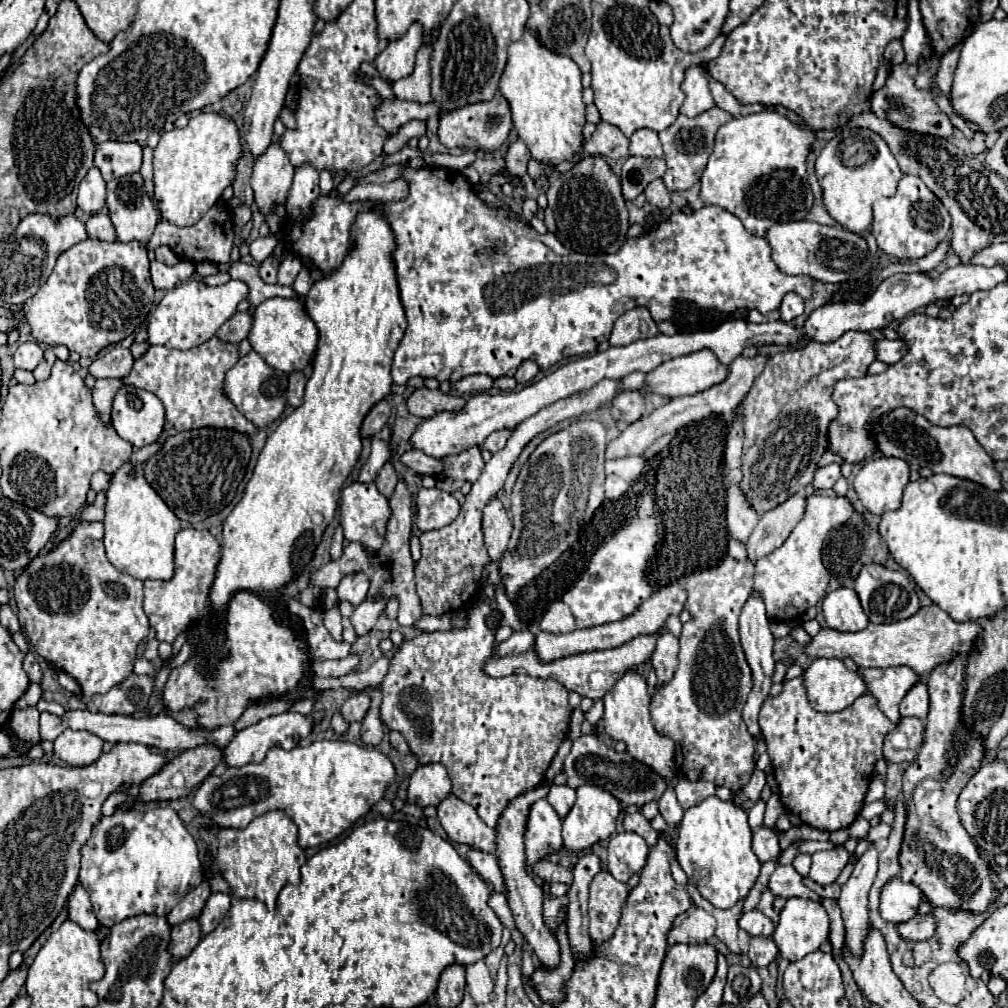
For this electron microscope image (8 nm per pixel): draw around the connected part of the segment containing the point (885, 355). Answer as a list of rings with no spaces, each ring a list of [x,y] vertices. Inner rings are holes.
[[[882,338],[876,344],[876,352],[878,352],[878,360],[882,360],[886,364],[896,364],[898,360],[904,358],[904,354],[908,352],[908,346],[902,340],[886,340],[886,338]]]

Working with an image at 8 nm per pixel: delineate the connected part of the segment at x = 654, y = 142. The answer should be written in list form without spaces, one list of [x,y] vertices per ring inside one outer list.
[[[640,128],[630,136],[630,154],[646,158],[662,158],[662,144],[658,134],[648,128]]]

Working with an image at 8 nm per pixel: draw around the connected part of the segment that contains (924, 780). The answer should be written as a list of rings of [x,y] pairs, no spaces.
[[[958,654],[950,662],[938,664],[928,676],[930,712],[926,718],[924,744],[918,752],[918,758],[904,772],[904,804],[908,808],[908,822],[906,822],[906,832],[902,840],[902,852],[900,852],[900,864],[902,864],[900,876],[902,880],[910,880],[918,884],[918,888],[930,900],[932,906],[954,908],[954,910],[970,908],[972,912],[978,914],[978,912],[984,912],[994,902],[994,898],[998,896],[998,888],[990,880],[990,866],[980,858],[976,844],[970,840],[968,832],[962,828],[958,812],[956,812],[958,792],[966,786],[966,780],[974,776],[974,772],[980,768],[982,758],[984,758],[982,738],[966,730],[960,720],[964,666],[966,666],[966,660],[962,654]]]

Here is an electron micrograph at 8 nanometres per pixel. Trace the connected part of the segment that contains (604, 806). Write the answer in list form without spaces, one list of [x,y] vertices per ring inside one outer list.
[[[584,784],[582,788],[576,790],[576,804],[562,820],[562,848],[568,852],[574,852],[574,854],[582,854],[592,844],[606,840],[608,836],[612,836],[616,832],[618,814],[620,814],[620,802],[614,800],[614,796],[610,796],[610,792]]]

